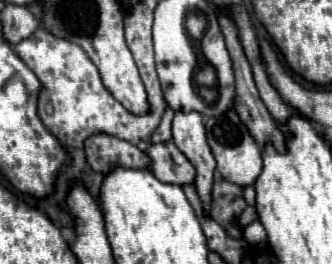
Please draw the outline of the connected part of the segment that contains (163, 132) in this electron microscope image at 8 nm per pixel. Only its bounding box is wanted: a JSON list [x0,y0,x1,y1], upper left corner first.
[149,106,173,144]

